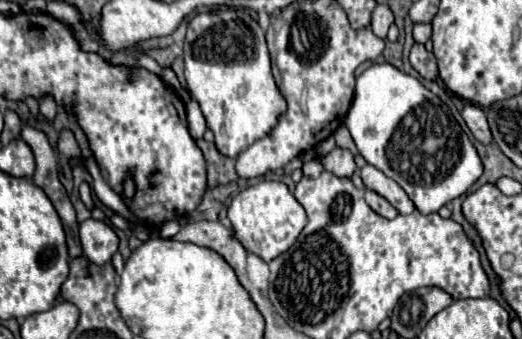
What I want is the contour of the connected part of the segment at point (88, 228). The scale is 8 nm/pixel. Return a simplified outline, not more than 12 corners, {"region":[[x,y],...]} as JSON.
{"region":[[105,222],[79,224],[83,252],[93,264],[111,262],[119,238]]}

